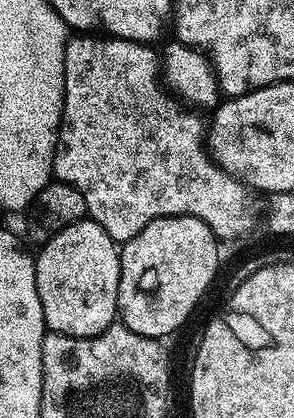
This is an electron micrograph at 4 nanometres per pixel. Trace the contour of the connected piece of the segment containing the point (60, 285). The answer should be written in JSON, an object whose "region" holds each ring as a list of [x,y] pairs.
{"region":[[[89,217],[56,231],[46,240],[35,261],[35,288],[41,297],[43,321],[48,332],[88,339],[116,322],[119,302],[120,248]]]}

